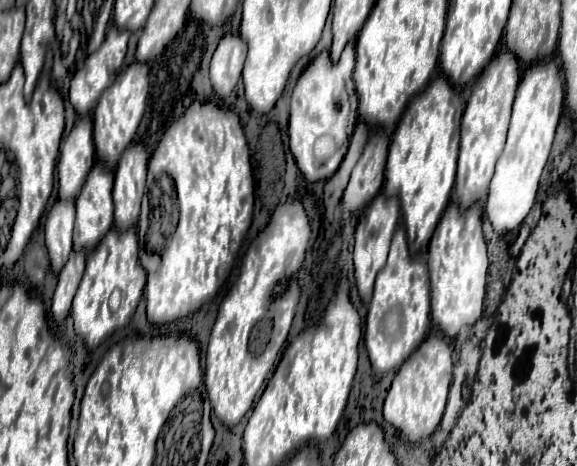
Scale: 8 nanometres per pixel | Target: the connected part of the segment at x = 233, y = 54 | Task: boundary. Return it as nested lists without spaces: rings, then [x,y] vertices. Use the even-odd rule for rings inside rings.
[[[226,34],[210,62],[210,82],[218,96],[228,96],[236,86],[246,58],[246,42],[238,34]]]

